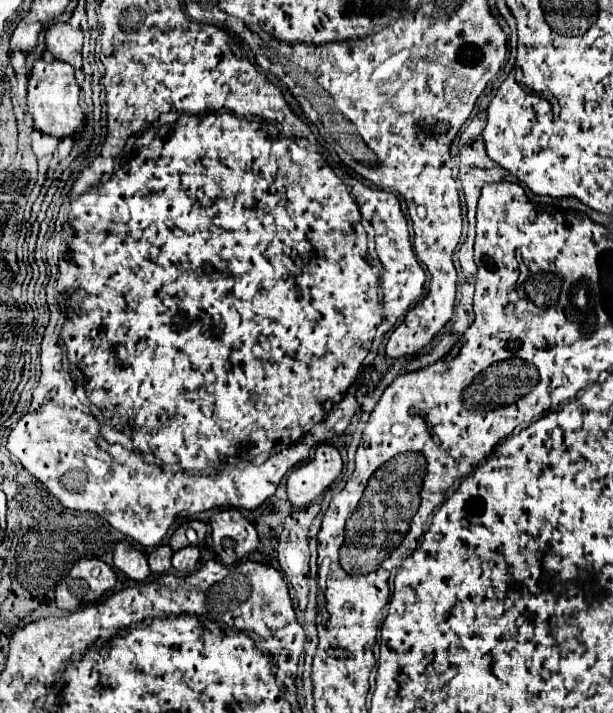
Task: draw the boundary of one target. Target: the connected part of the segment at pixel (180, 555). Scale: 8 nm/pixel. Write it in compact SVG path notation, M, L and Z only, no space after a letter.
M186 546L186 548L178 550L178 552L174 552L174 556L172 556L172 566L174 566L174 570L186 574L186 572L192 572L192 570L196 568L198 558L200 558L198 546Z

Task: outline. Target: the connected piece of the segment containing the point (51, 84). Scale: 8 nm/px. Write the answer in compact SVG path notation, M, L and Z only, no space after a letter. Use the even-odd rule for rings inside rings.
M36 60L30 80L28 80L28 112L32 114L34 128L42 134L54 136L54 138L66 138L66 136L78 136L84 126L84 112L80 108L80 92L78 84L74 80L74 68L66 62L44 62Z

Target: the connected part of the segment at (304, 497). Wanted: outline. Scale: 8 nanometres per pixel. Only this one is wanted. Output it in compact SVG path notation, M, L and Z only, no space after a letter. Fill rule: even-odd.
M320 444L314 458L298 466L288 476L288 498L294 506L310 504L318 494L322 494L342 472L342 458L334 444Z

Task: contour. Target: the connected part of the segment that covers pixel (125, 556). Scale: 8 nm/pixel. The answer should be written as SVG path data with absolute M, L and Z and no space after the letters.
M118 542L114 546L114 564L132 580L140 582L140 580L146 580L150 576L146 554L136 550L128 542Z

